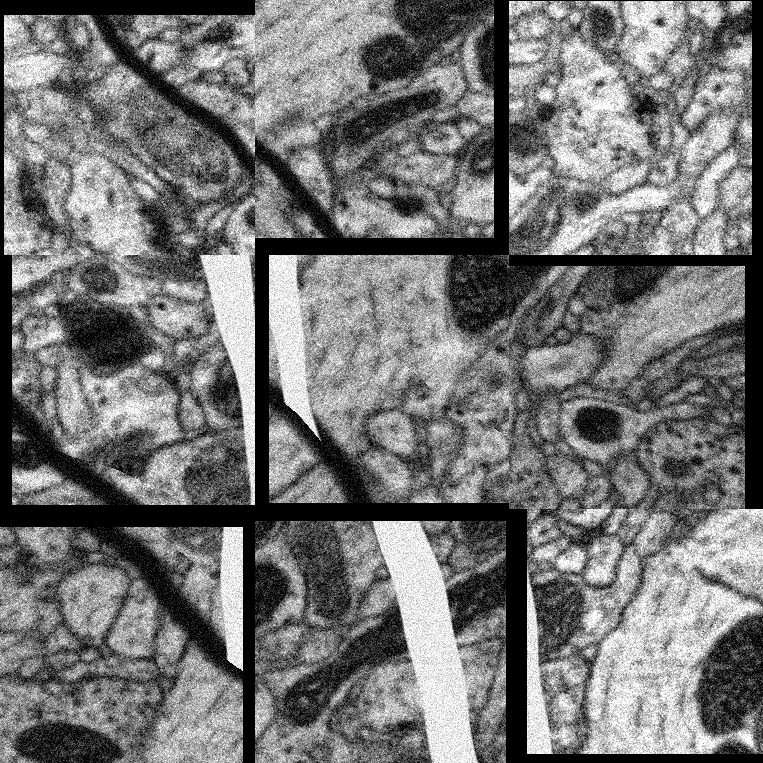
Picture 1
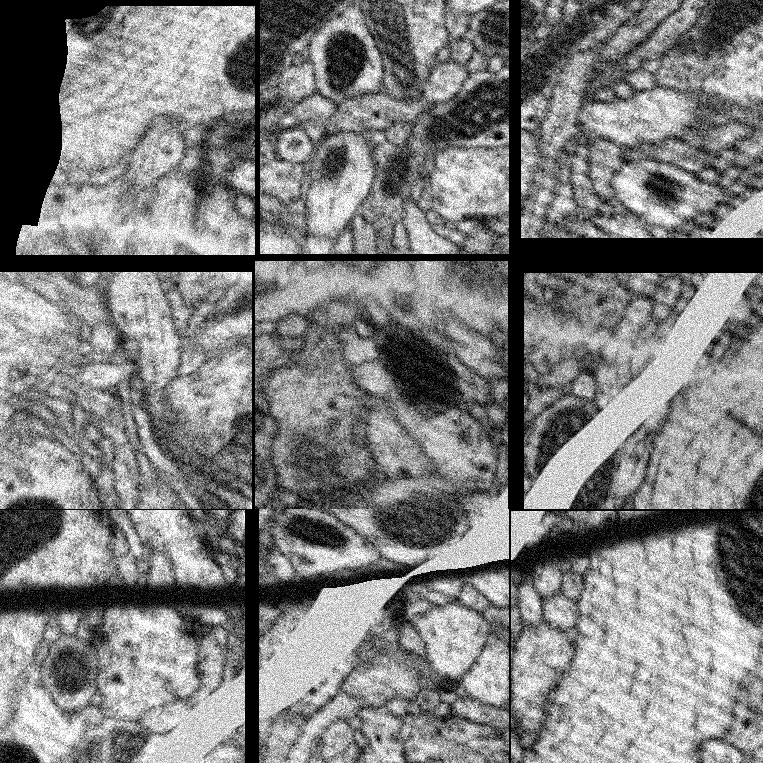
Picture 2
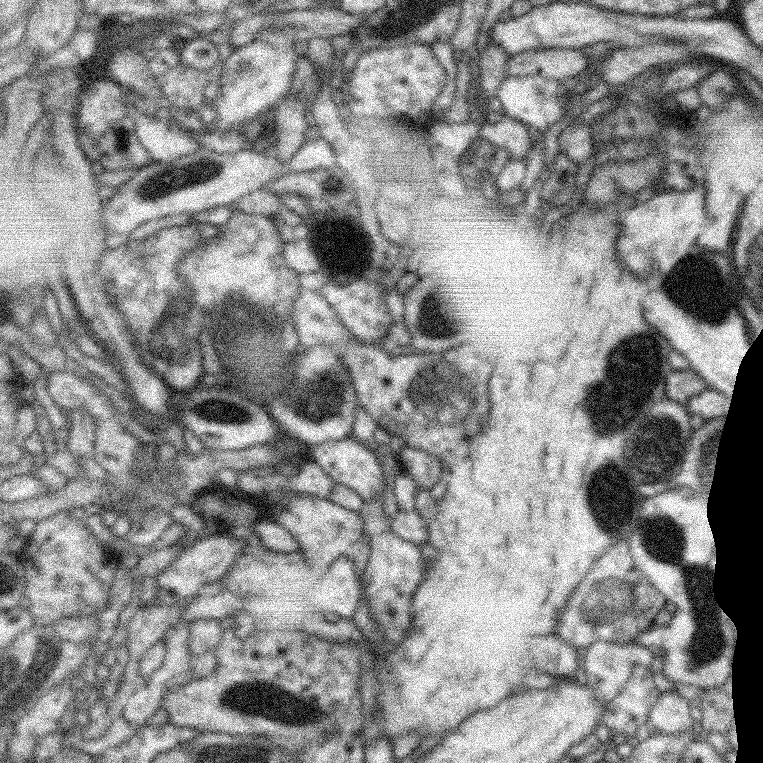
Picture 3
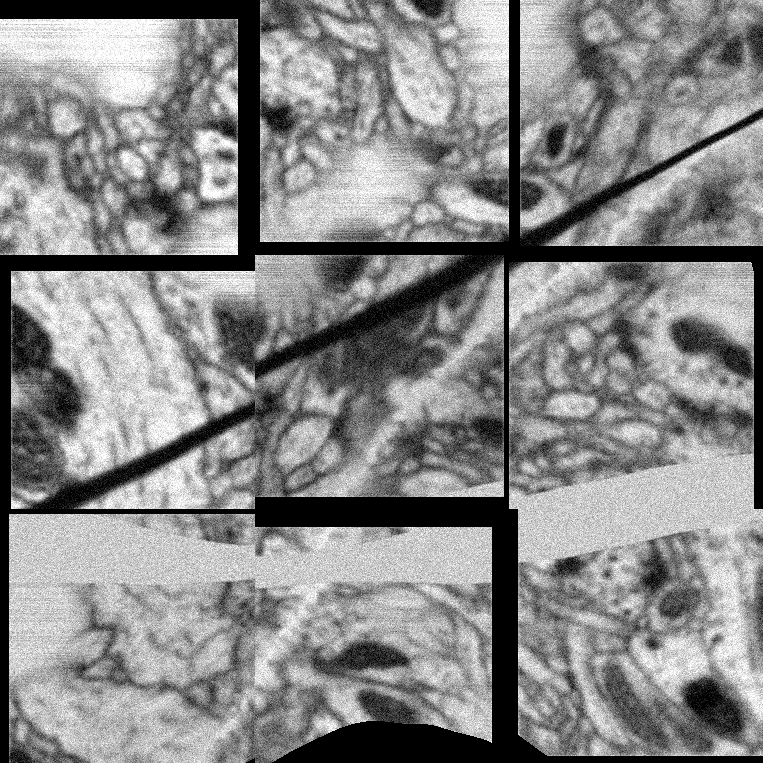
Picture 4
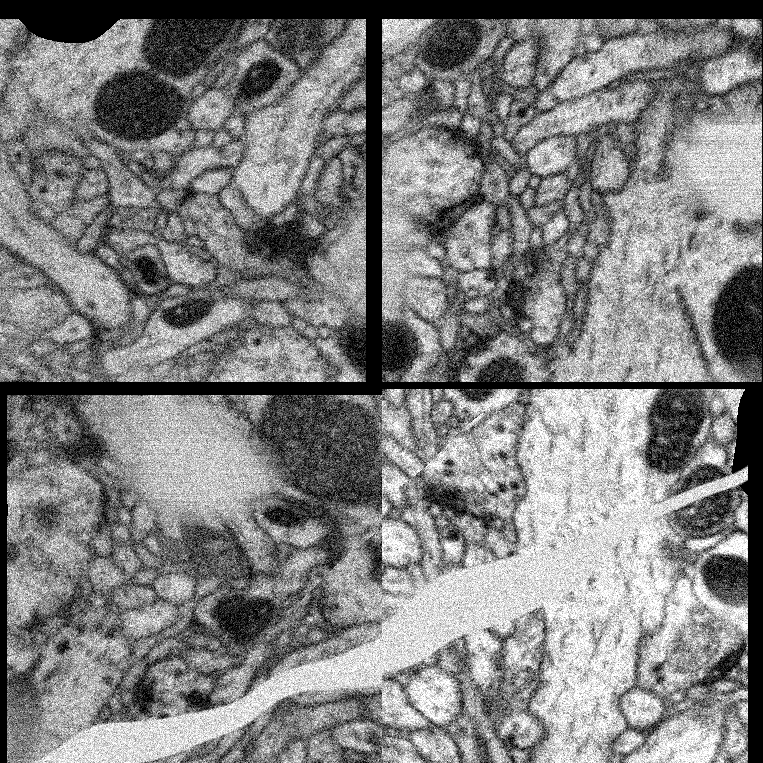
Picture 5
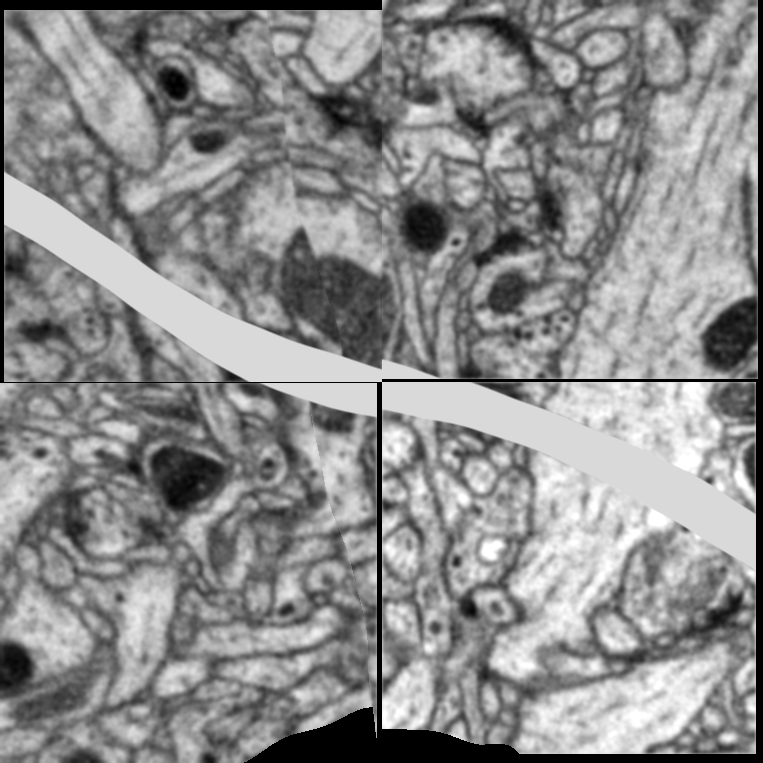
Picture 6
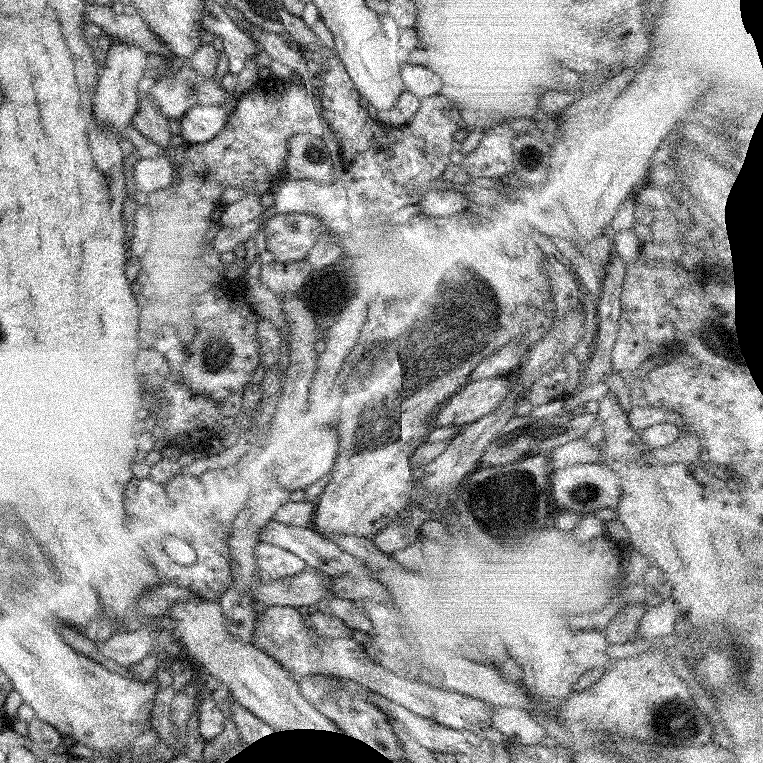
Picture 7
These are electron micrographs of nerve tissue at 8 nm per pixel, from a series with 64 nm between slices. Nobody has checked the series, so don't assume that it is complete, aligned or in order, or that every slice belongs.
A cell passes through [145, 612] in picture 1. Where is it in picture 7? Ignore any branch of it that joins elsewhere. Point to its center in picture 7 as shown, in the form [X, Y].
[275, 562]

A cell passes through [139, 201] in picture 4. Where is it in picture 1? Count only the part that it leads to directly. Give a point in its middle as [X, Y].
[601, 565]

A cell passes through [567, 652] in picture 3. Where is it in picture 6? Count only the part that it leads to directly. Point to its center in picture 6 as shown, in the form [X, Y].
[615, 637]

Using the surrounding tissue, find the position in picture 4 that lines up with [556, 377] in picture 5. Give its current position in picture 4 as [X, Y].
[156, 299]

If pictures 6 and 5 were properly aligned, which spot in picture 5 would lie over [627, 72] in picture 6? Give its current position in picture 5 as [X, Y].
[572, 175]

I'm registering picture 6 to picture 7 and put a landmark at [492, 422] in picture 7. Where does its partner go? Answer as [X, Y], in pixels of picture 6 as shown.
[216, 410]

